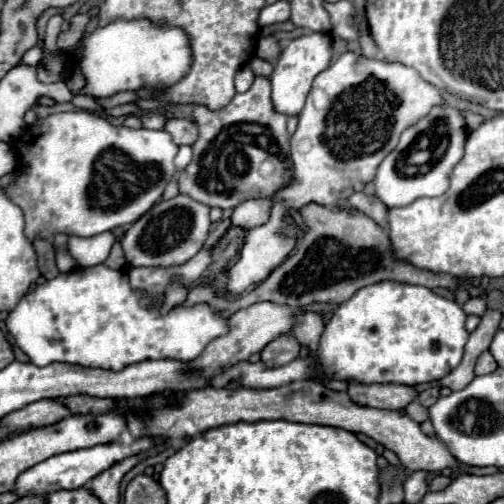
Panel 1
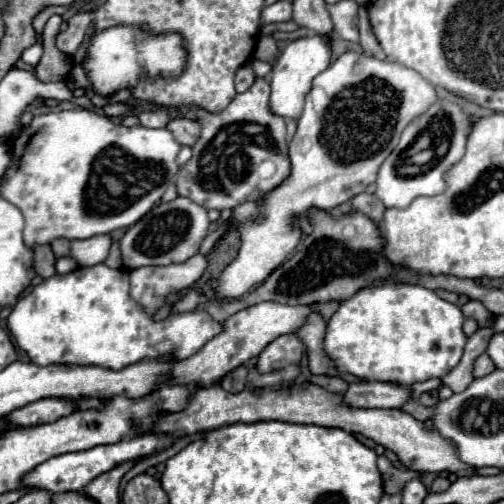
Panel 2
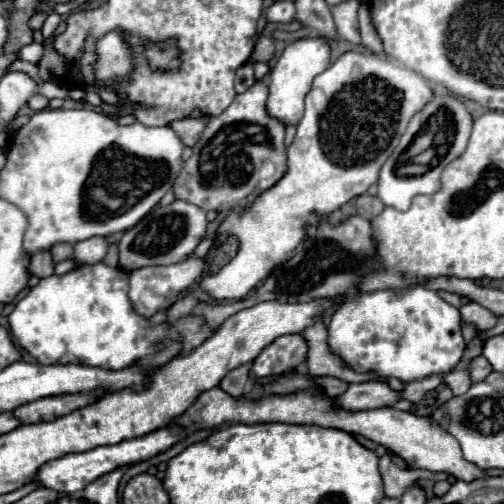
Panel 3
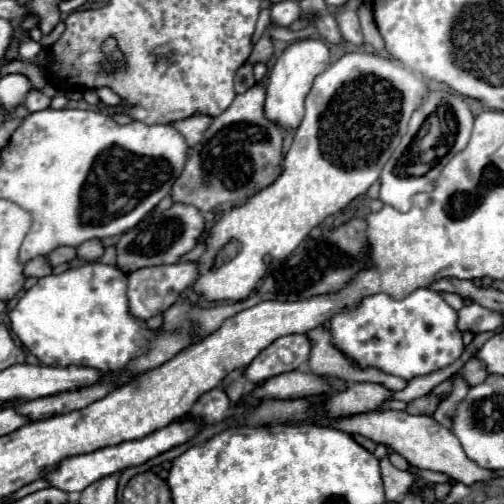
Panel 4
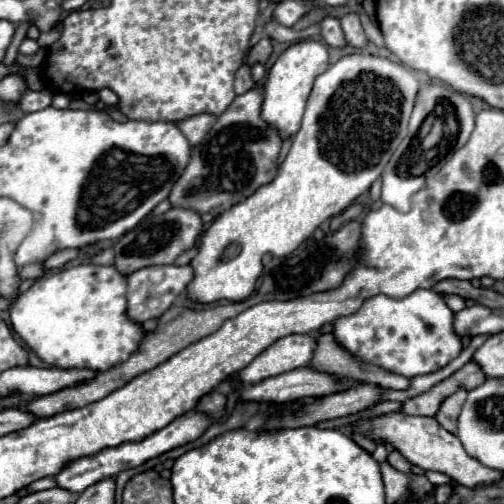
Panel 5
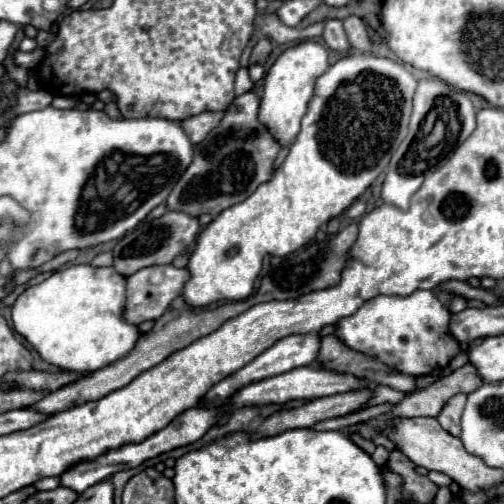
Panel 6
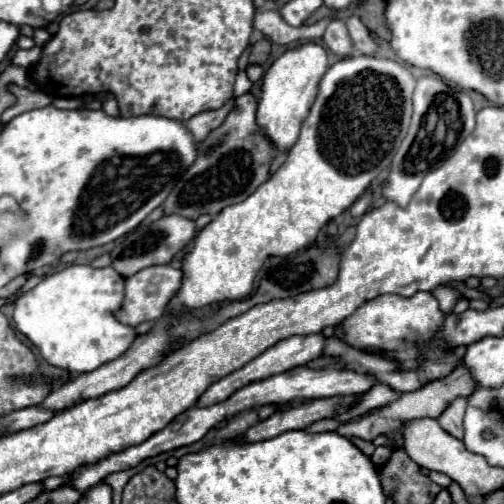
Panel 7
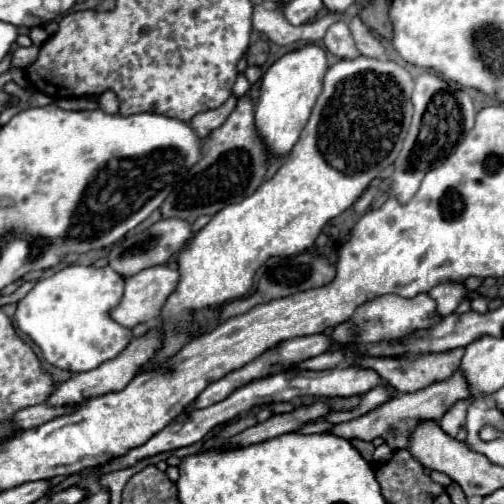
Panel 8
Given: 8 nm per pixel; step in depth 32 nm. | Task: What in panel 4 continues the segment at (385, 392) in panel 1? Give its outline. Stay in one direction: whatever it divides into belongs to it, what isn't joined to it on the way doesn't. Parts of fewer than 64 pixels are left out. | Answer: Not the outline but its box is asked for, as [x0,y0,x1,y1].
[324,384,392,416]

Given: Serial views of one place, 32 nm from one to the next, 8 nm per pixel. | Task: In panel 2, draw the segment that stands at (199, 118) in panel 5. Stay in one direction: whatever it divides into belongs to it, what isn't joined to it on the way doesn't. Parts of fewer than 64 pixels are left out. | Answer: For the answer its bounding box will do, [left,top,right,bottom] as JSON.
[166,118,200,146]

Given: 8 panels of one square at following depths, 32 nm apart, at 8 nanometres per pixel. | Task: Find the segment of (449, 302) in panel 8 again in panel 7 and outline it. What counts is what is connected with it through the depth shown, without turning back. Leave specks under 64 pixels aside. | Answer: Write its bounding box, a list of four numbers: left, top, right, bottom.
[432,286,460,312]

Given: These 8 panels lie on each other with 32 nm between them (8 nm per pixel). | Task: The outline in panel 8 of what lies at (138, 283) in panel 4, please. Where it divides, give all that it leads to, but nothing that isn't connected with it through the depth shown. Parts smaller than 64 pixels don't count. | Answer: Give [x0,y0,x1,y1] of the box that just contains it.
[110,266,178,326]

